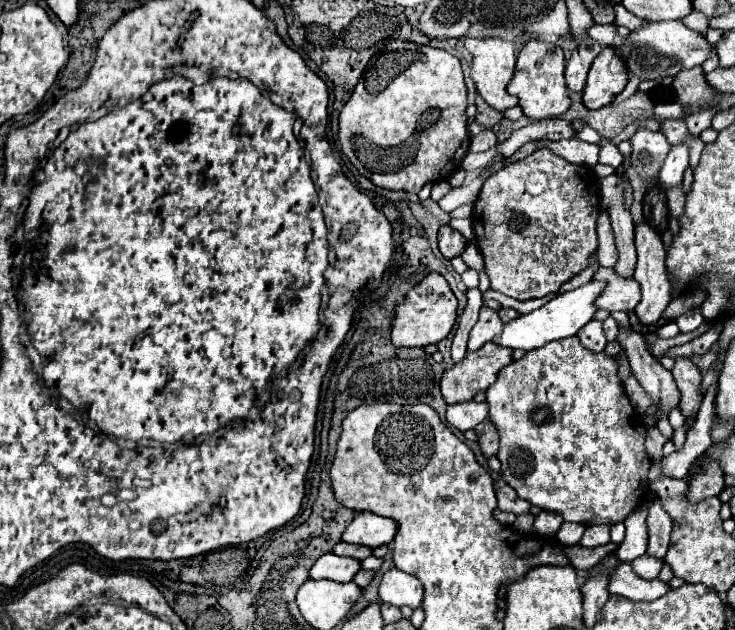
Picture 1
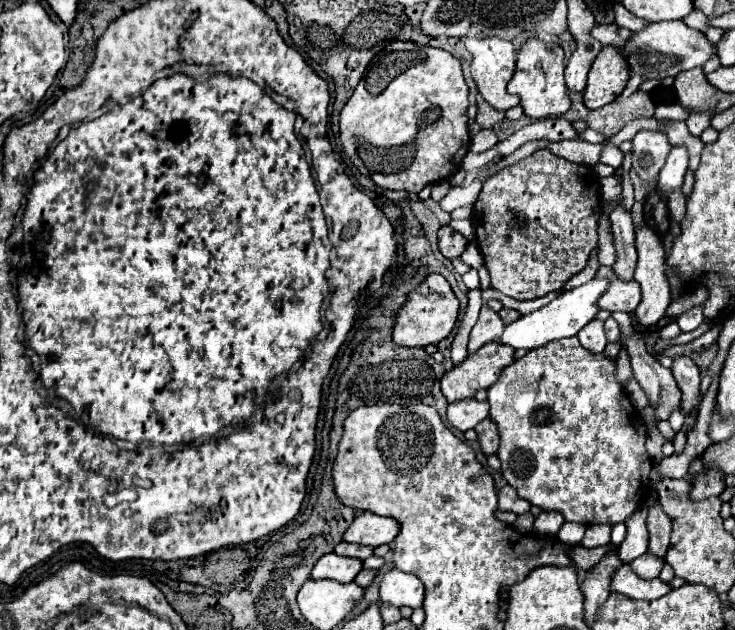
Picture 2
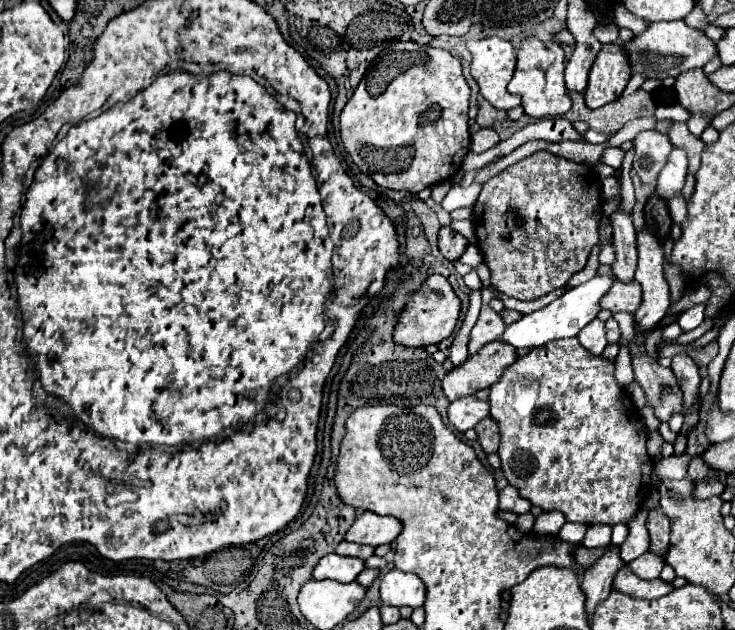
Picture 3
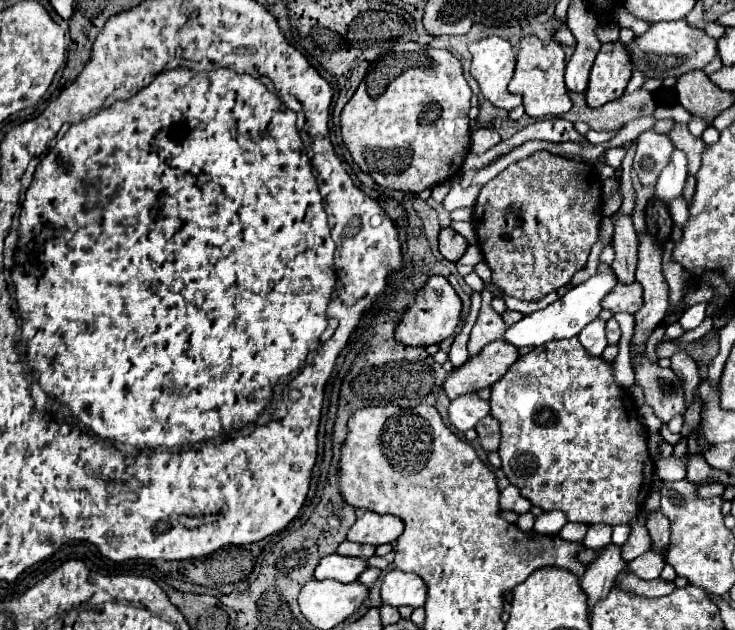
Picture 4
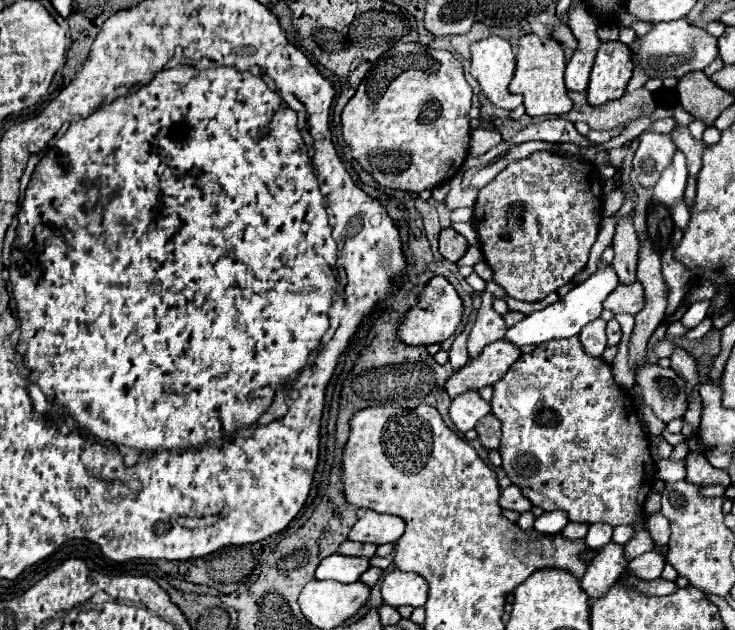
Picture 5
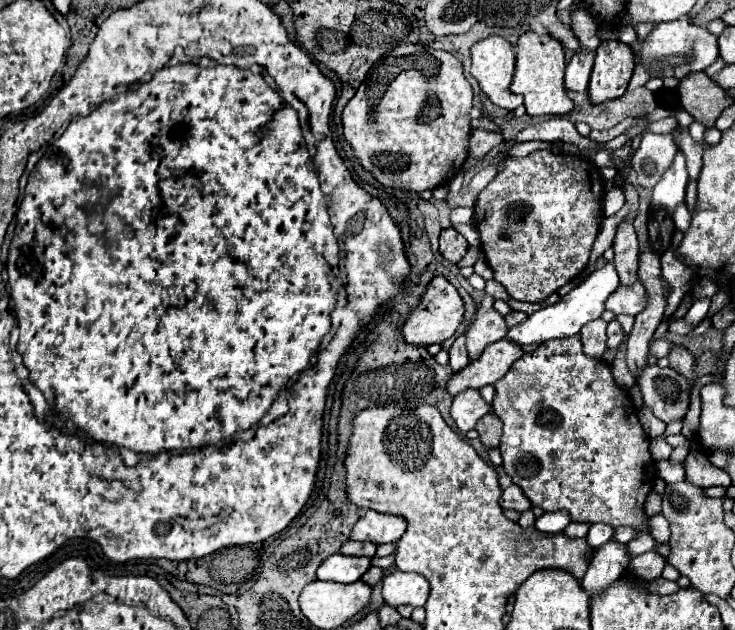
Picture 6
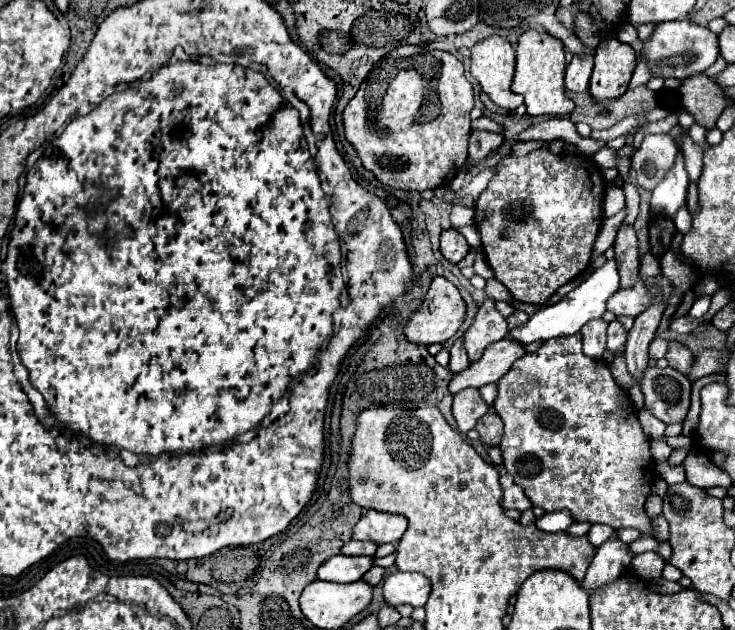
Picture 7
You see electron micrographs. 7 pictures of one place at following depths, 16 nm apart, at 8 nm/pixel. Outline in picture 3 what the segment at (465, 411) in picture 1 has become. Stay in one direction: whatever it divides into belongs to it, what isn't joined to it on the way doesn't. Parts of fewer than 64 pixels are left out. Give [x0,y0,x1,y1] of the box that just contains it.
[448,394,490,432]

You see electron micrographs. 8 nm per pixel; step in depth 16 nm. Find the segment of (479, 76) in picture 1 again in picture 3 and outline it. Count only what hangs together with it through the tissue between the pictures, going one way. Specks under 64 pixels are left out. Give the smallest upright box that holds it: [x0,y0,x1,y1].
[468,36,520,110]

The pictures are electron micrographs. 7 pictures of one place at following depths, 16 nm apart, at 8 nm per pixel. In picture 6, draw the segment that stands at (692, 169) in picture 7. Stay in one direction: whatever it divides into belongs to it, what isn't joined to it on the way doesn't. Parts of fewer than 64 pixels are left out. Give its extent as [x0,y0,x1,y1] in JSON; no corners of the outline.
[674,128,704,180]

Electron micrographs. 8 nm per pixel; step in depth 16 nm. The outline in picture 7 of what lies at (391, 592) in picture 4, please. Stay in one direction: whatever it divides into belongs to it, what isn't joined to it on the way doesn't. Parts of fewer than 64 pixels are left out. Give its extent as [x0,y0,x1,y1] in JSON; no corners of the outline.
[384,572,432,606]

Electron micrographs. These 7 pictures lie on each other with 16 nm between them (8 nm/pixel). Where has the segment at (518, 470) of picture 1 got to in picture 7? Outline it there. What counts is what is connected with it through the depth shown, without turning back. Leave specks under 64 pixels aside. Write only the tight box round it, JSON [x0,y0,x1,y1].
[494,332,656,536]

